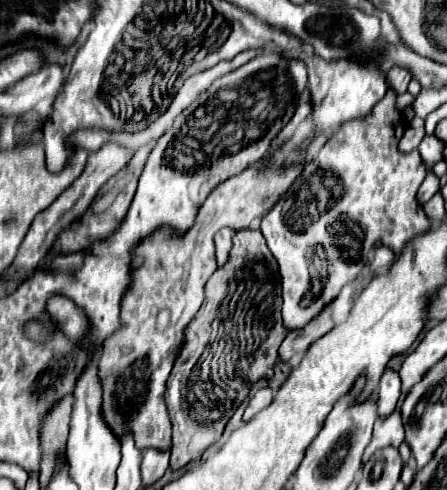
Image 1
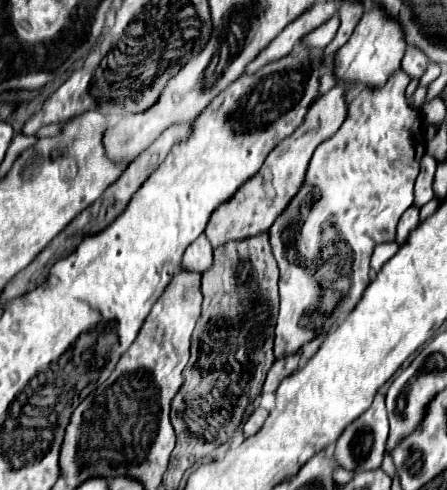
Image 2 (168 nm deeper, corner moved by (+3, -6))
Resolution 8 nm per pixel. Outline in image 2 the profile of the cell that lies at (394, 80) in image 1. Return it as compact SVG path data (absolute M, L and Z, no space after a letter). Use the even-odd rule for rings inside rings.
M408 47L404 59L402 59L402 69L412 77L412 79L420 79L426 71L426 65L428 65L428 57L414 49L414 47Z

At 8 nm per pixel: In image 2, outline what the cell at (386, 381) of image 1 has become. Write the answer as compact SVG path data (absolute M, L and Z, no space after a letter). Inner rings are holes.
M378 393L374 397L374 403L370 405L370 409L364 411L354 423L350 423L350 427L346 427L346 431L340 435L340 439L336 441L334 457L338 459L338 465L342 469L350 469L354 473L378 469L382 465L382 459L384 459L384 443L386 443L386 437L388 437L386 405L384 405L384 395Z

